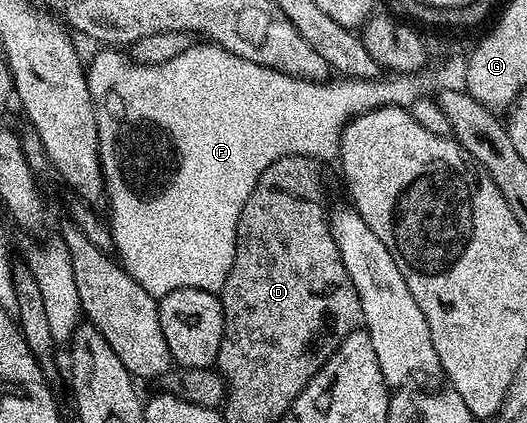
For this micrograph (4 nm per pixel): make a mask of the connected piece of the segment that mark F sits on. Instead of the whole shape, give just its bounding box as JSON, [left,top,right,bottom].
[86,44,466,299]

